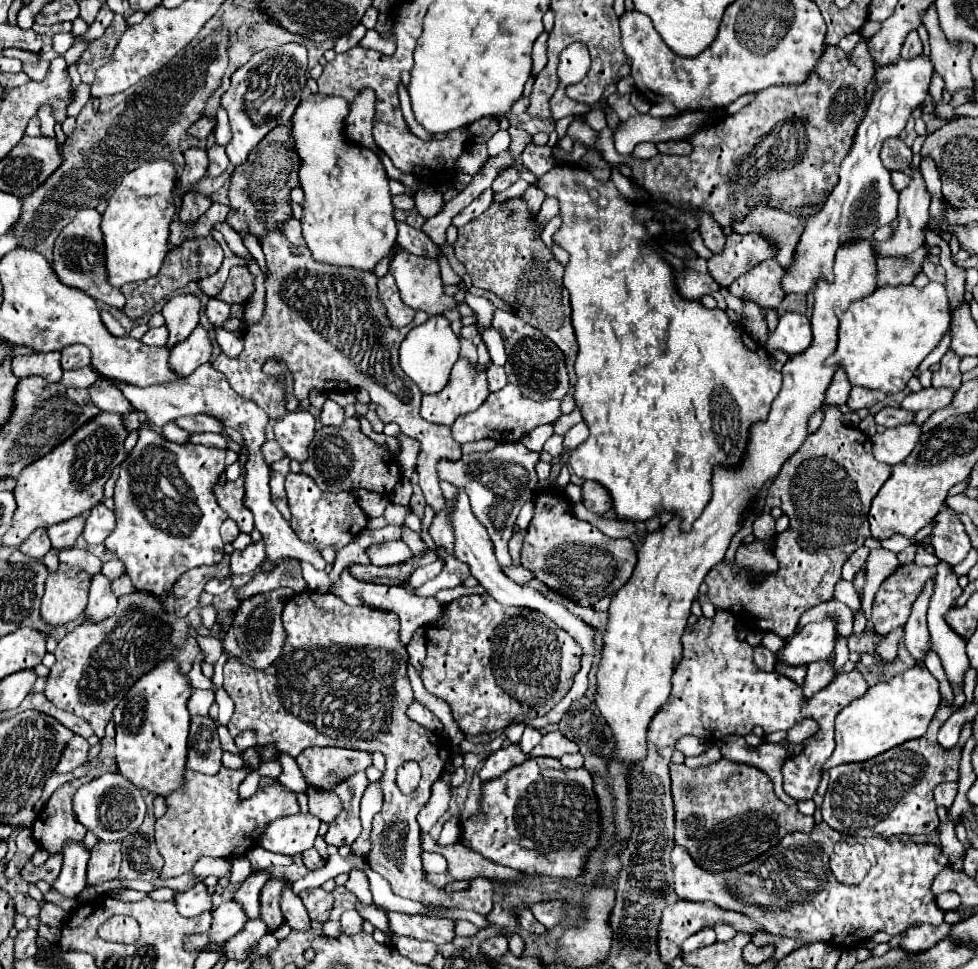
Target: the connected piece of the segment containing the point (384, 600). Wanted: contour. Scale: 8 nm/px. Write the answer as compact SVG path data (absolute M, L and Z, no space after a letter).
M348 571L342 573L340 581L331 585L329 592L342 597L342 601L348 605L367 605L372 609L396 613L400 617L400 641L402 643L408 643L418 627L436 621L436 617L440 617L440 613L444 613L444 605L436 597L418 597L412 591L404 589L402 585L382 585L356 581Z

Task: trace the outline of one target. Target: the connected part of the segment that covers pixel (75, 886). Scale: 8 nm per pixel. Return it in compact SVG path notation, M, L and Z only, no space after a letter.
M68 841L68 845L64 845L64 849L62 849L62 855L64 855L62 873L52 883L52 887L56 891L60 891L66 897L76 897L86 887L88 853L90 853L90 849L84 843Z

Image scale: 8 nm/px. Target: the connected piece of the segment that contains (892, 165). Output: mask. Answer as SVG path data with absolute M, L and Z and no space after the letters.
M898 137L884 143L880 159L888 171L904 171L912 163L912 151L906 143L902 143Z

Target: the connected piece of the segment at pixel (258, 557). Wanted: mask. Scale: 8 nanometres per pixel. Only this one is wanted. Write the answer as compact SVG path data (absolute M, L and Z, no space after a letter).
M264 541L250 543L246 549L234 551L234 553L230 555L232 575L238 575L238 573L254 573L264 559L266 559Z

